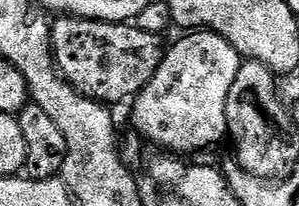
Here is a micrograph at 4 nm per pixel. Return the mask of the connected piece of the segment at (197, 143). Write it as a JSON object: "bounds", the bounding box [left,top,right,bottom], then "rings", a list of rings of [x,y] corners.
{"bounds":[130,29,244,156],"rings":[[[195,29],[187,33],[174,47],[167,49],[162,55],[162,63],[152,81],[146,85],[133,99],[134,111],[130,114],[133,133],[154,146],[163,146],[163,151],[174,156],[190,156],[193,150],[202,150],[213,142],[227,137],[226,109],[228,108],[228,92],[232,84],[236,84],[236,76],[240,72],[244,58],[220,34],[209,29]]]}

